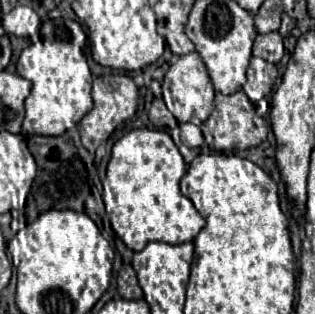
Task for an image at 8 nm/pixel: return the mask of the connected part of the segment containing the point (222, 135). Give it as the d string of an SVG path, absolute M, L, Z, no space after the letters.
M240 90L236 94L224 96L215 94L215 109L210 117L201 125L202 134L207 145L220 152L230 152L230 150L246 150L252 146L258 146L264 142L268 133L268 125L264 118L256 114L254 104L248 100L248 96Z

